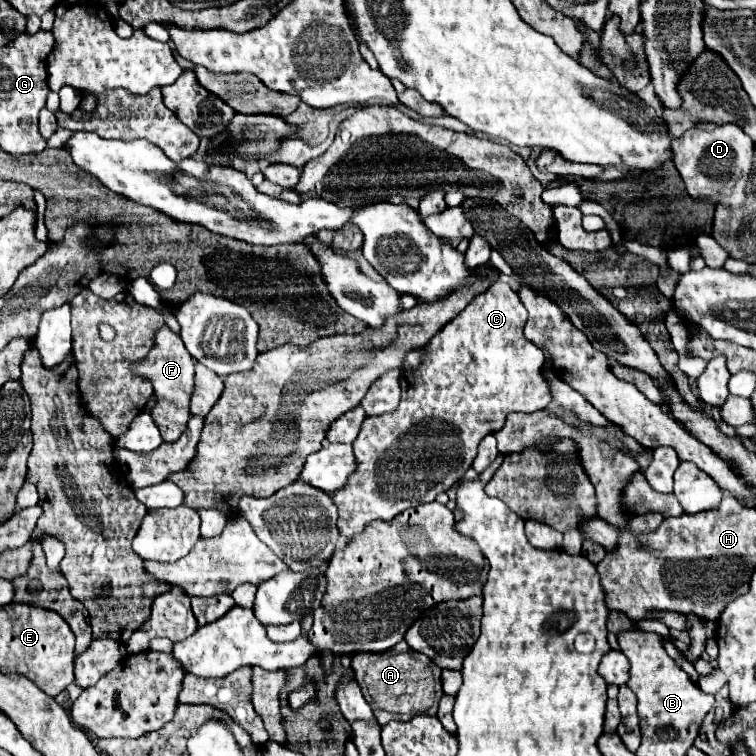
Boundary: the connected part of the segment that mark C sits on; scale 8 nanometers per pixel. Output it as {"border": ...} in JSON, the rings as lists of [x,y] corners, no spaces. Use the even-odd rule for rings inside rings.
{"border":[[[496,280],[486,292],[478,294],[454,320],[450,320],[426,346],[426,362],[422,362],[422,366],[418,368],[418,372],[410,372],[410,374],[402,374],[402,400],[400,400],[400,406],[394,410],[394,412],[388,412],[388,414],[380,414],[380,416],[368,416],[364,420],[364,426],[358,434],[358,438],[354,440],[354,458],[358,462],[356,466],[356,472],[350,476],[350,482],[346,482],[346,486],[338,492],[332,494],[332,502],[338,506],[338,530],[344,538],[354,538],[356,534],[360,534],[364,530],[366,524],[374,522],[374,520],[392,520],[396,514],[400,514],[402,510],[406,508],[412,508],[412,506],[420,506],[420,504],[426,504],[426,502],[434,502],[434,498],[440,494],[440,492],[446,492],[450,486],[454,486],[456,482],[460,482],[464,478],[464,474],[470,470],[472,466],[472,460],[476,456],[476,448],[480,444],[480,440],[486,436],[486,434],[494,434],[498,432],[504,422],[506,422],[506,416],[512,414],[512,412],[536,412],[540,408],[546,408],[552,398],[550,398],[550,384],[546,382],[544,374],[542,374],[542,368],[544,368],[544,352],[534,346],[532,342],[526,340],[524,336],[524,324],[526,324],[526,308],[522,306],[518,294],[510,288],[510,284],[502,282],[502,280]]]}

